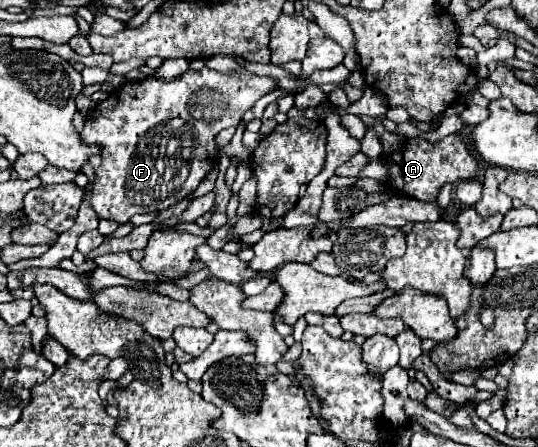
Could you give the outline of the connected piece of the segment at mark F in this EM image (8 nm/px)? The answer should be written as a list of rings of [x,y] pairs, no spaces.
[[[204,66],[202,70],[184,72],[174,82],[144,78],[140,82],[126,82],[110,92],[104,102],[90,110],[80,134],[84,144],[98,146],[102,154],[102,164],[96,170],[90,200],[98,218],[126,224],[134,214],[156,214],[192,194],[216,164],[216,134],[222,128],[240,124],[244,112],[252,108],[260,96],[272,92],[274,88],[276,82],[272,78],[262,78],[248,70],[240,70],[238,74],[222,74]]]

